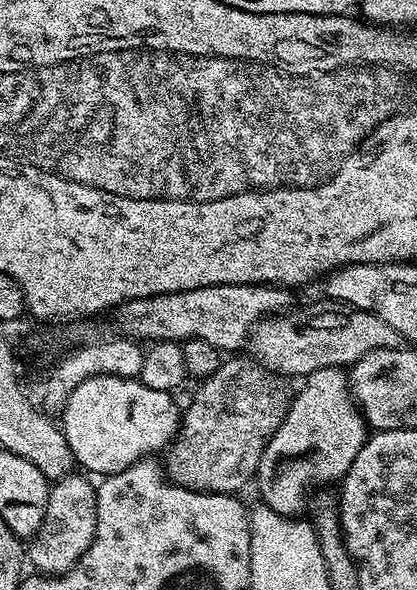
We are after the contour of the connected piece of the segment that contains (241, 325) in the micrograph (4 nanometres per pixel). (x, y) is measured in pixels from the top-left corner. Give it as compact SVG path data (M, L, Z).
M216 284L195 290L148 296L142 300L128 300L125 304L117 305L115 315L117 328L121 331L118 333L141 342L202 340L211 342L211 346L215 346L222 354L233 354L240 349L237 348L240 344L242 347L248 341L253 325L258 324L260 320L284 313L294 303L293 296L294 293L290 289L275 284Z

